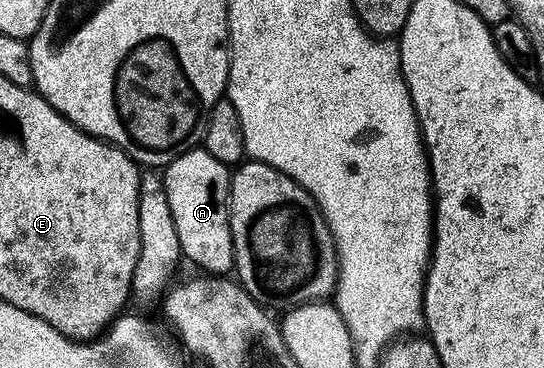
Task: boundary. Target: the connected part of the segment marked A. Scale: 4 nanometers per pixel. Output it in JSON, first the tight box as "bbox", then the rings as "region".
{"bbox":[163,147,234,275],"region":[[[203,147],[188,149],[163,169],[165,194],[171,203],[175,231],[179,231],[181,256],[209,275],[225,275],[234,268],[233,236],[229,226],[230,176],[230,166],[219,163],[219,159]]]}

